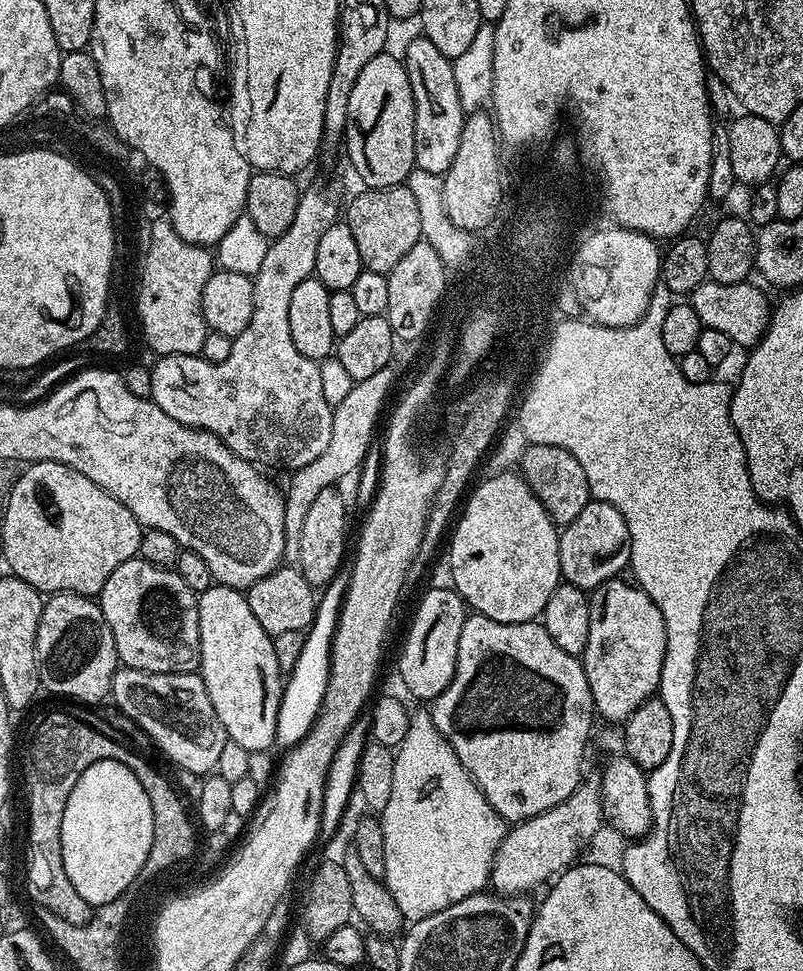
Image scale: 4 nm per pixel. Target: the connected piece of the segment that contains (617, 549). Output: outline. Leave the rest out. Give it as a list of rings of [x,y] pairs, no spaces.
[[[595,498],[588,504],[574,522],[563,525],[560,532],[560,574],[567,583],[576,588],[591,590],[599,584],[619,577],[620,572],[629,567],[630,534],[626,530],[626,522],[614,506]]]

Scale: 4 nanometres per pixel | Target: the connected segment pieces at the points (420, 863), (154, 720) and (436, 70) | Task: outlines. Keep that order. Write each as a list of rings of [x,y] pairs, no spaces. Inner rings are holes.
[[[413,711],[408,717],[408,729],[392,757],[394,772],[390,796],[379,817],[384,835],[383,883],[394,898],[405,921],[421,920],[454,902],[481,891],[489,881],[491,862],[496,847],[504,839],[505,821],[484,796],[476,781],[469,776],[460,761],[460,753],[436,729],[427,711]]]
[[[117,667],[112,675],[110,700],[113,700],[170,759],[188,772],[208,774],[216,767],[218,721],[206,694],[204,679],[191,672],[143,672]]]
[[[423,34],[416,37],[402,51],[404,68],[410,78],[410,90],[414,94],[414,158],[416,168],[443,177],[454,162],[458,142],[462,142],[462,126],[465,111],[458,98],[458,86],[454,86],[452,60],[430,42]]]

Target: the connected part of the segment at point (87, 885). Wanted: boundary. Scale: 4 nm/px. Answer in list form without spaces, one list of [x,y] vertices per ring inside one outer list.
[[[102,760],[94,763],[92,772],[82,773],[77,778],[62,814],[60,849],[66,878],[70,878],[70,886],[78,890],[85,905],[99,906],[110,903],[126,890],[148,857],[153,832],[150,798],[146,790],[142,790],[142,782],[138,782],[138,778],[134,778],[134,774],[126,766],[112,760]]]

